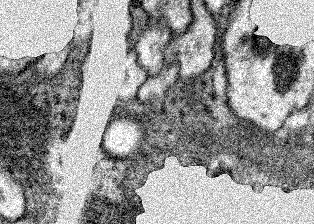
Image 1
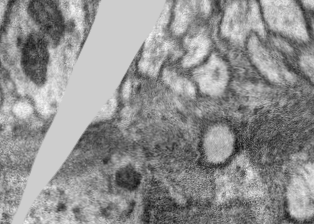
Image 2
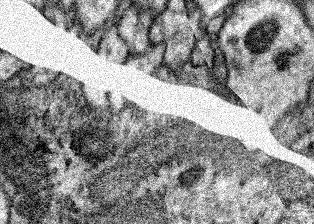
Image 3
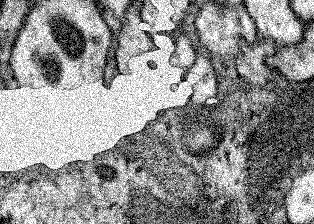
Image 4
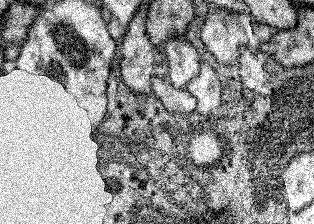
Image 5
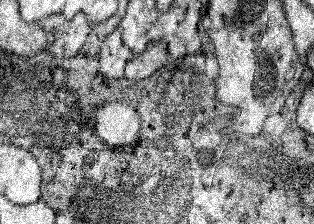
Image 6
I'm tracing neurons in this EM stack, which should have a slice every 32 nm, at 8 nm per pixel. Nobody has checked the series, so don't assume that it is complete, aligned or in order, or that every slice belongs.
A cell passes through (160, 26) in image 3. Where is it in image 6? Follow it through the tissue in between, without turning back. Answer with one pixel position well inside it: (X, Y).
(178, 27)

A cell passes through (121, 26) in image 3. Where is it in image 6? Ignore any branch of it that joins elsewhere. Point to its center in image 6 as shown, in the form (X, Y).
(141, 14)

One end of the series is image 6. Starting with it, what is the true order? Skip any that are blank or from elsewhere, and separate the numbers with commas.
6, 2, 1, 5, 4, 3

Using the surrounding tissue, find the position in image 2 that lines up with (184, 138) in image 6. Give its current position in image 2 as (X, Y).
(152, 159)

